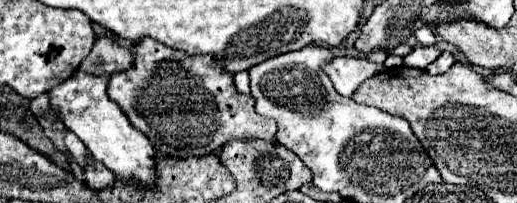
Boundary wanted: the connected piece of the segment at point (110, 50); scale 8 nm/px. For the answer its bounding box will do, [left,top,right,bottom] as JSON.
[79,39,133,75]

